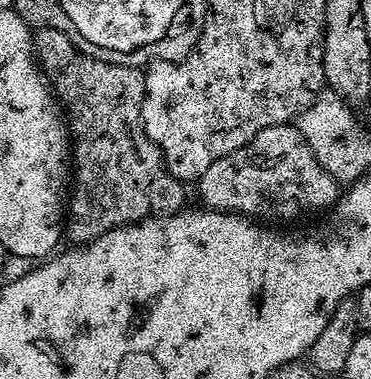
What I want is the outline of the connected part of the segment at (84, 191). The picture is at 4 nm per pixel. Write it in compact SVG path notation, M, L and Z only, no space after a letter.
M45 26L39 27L34 34L34 53L38 59L38 65L55 97L58 99L63 113L66 115L68 123L68 133L70 135L70 162L74 167L74 177L70 182L70 201L66 206L66 238L72 244L87 244L98 236L110 232L119 226L128 226L132 222L141 222L143 218L151 218L157 214L174 214L185 205L184 190L185 183L170 173L164 163L164 158L160 155L160 149L146 136L144 125L140 119L140 109L144 103L144 70L135 66L124 66L121 62L103 62L101 58L92 58L80 50L79 45L73 39L67 38L61 30L51 30Z

